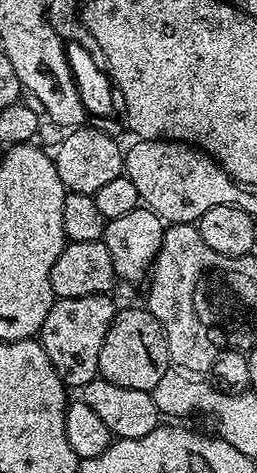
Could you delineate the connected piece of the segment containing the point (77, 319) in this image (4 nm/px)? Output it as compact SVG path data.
M89 294L85 298L56 299L55 304L45 314L43 328L39 331L38 341L43 345L45 354L49 354L49 362L57 370L61 382L71 390L81 390L89 382L99 376L99 359L101 358L101 345L105 343L105 334L109 334L109 326L113 322L117 311L117 304L111 301L107 294Z

